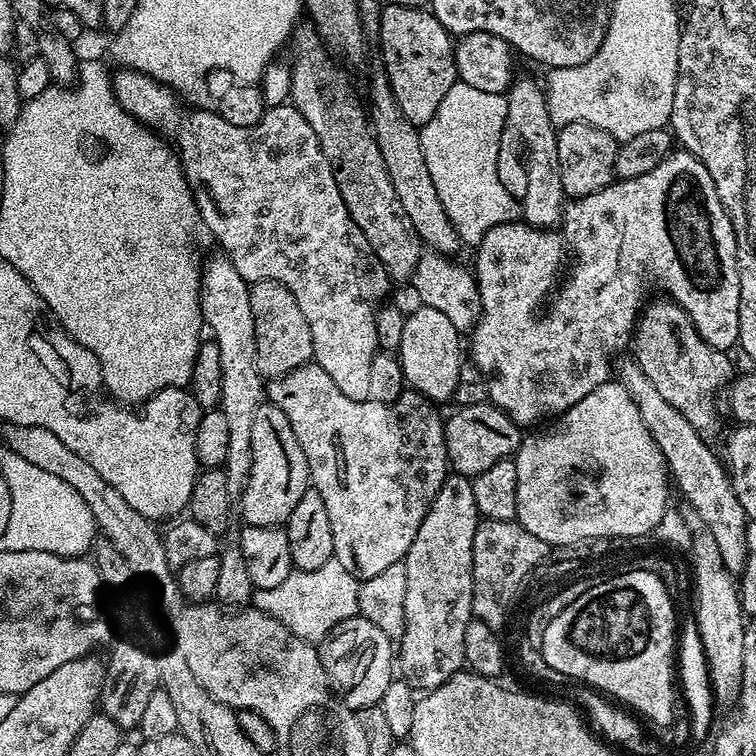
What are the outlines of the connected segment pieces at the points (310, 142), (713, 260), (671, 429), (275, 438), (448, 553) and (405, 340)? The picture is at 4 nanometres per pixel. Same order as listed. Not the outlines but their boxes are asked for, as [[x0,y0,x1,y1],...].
[[112,67,390,400],[470,150,740,426],[618,358,750,574],[238,403,310,528],[398,475,477,692],[398,305,464,404]]

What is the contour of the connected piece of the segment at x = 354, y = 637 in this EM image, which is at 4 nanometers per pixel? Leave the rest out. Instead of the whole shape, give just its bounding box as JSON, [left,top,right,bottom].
[319,615,394,710]

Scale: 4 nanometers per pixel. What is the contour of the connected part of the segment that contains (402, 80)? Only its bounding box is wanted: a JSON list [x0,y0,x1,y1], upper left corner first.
[380,2,458,126]

